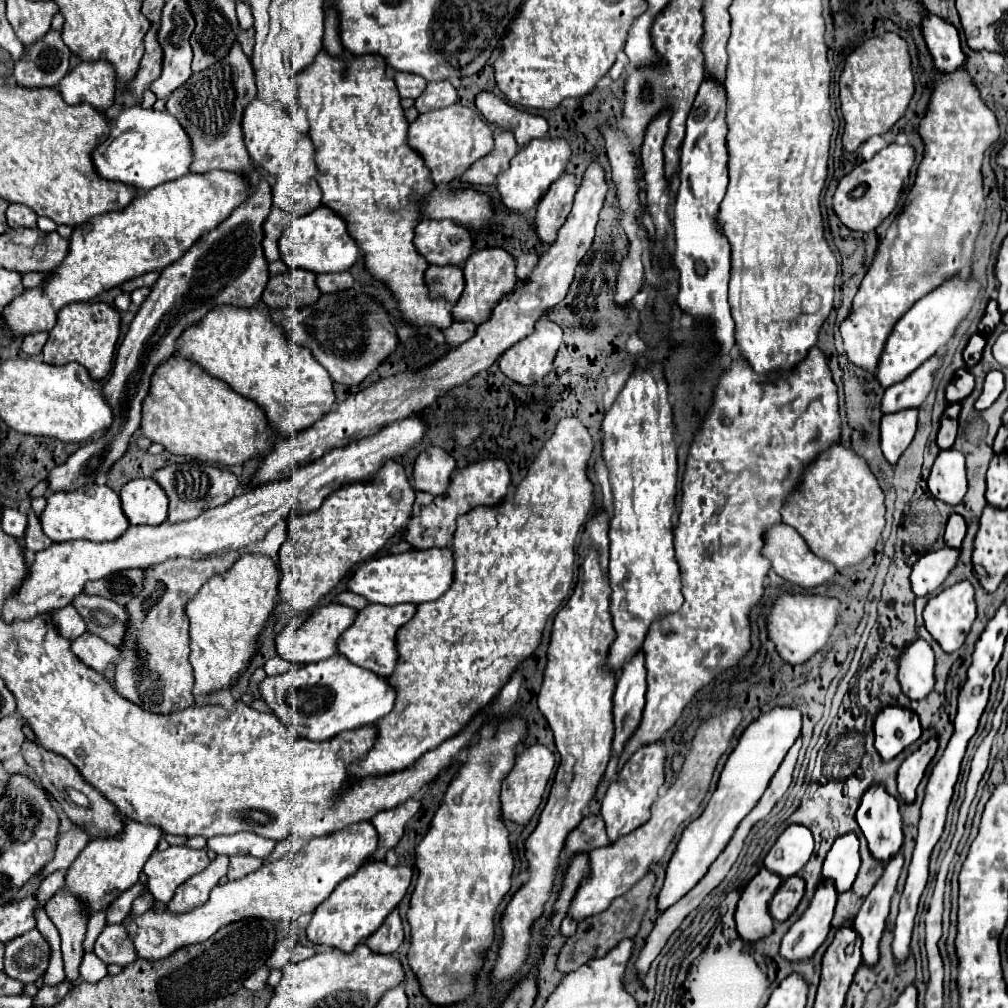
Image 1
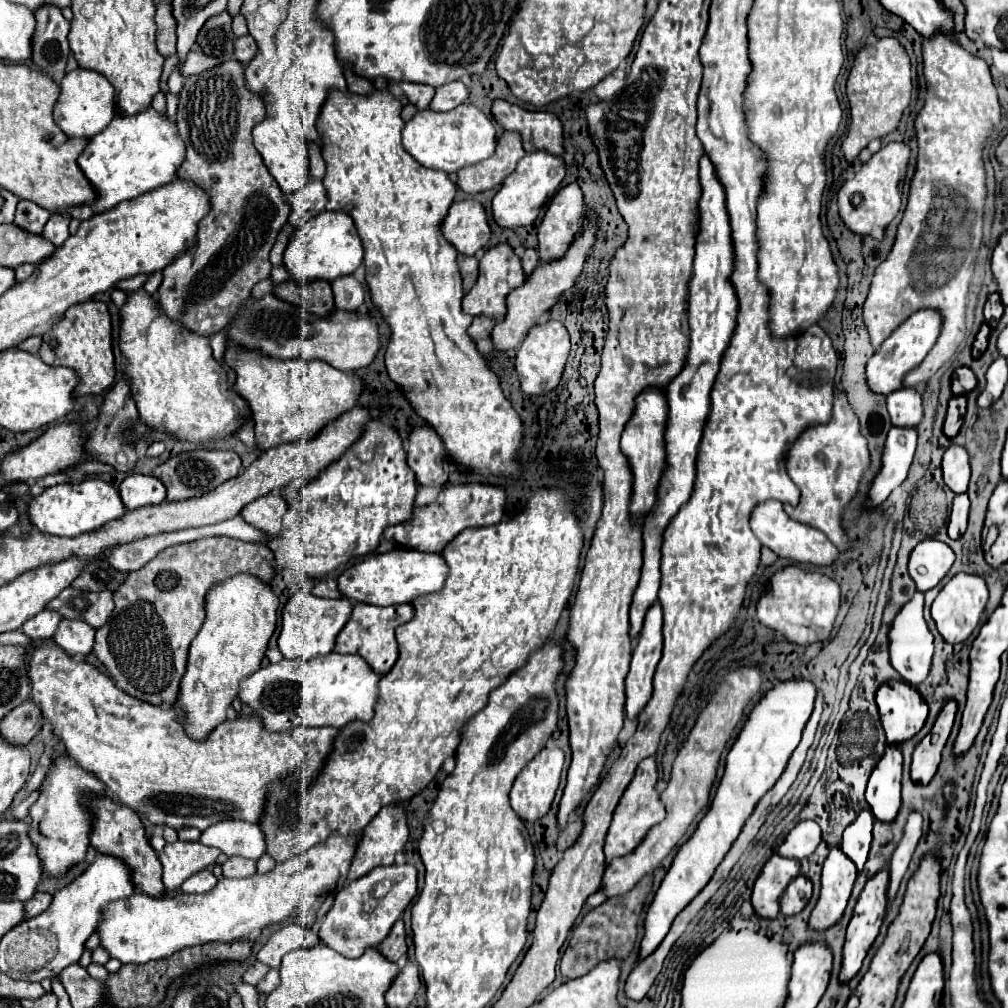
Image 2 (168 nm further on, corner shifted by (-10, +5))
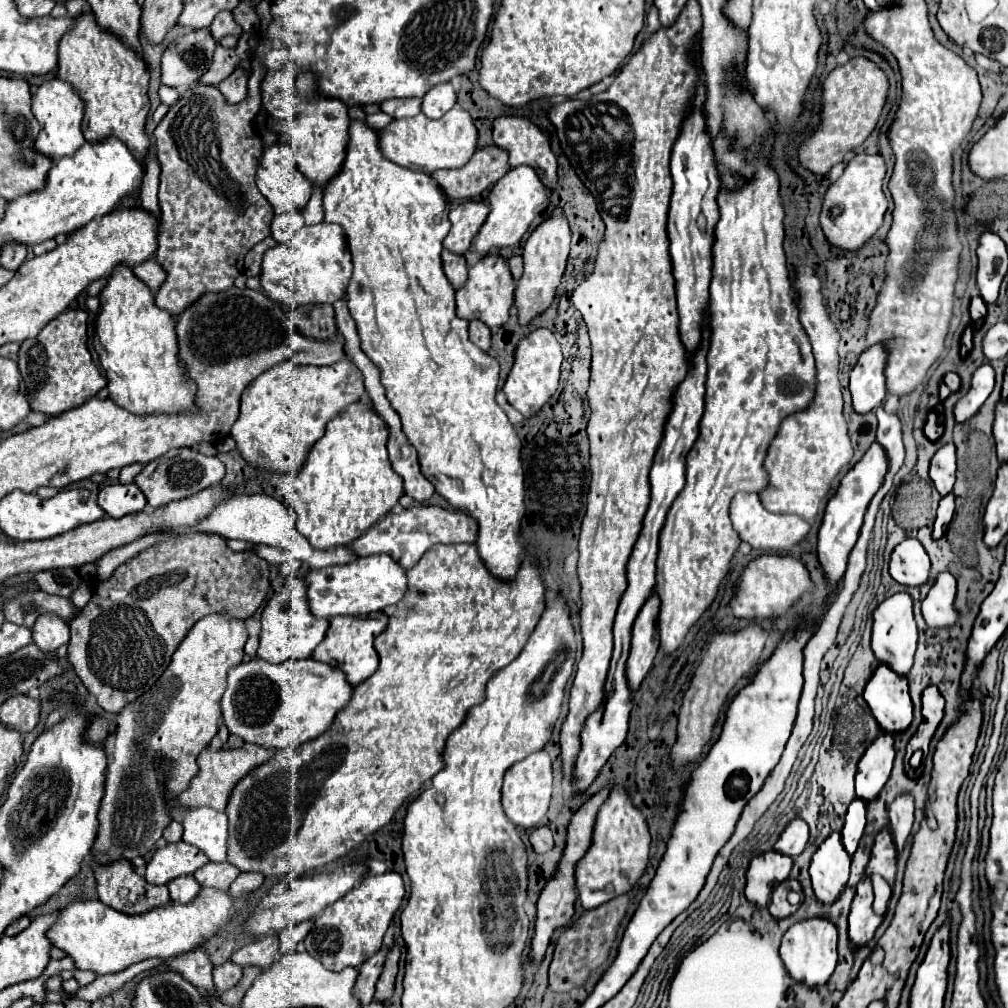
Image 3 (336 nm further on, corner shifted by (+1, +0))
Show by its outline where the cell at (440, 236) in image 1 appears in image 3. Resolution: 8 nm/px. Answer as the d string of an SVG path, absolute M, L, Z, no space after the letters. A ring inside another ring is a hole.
M464 201L450 209L450 233L444 239L444 247L454 253L466 253L474 235L480 231L488 215L488 205L482 201Z

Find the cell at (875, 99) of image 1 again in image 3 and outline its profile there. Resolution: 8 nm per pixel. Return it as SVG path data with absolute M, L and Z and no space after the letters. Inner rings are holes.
M854 57L846 65L836 67L822 83L822 119L814 133L800 143L798 163L814 175L826 175L832 165L840 163L848 151L862 145L872 133L886 103L886 93L888 79L872 61Z

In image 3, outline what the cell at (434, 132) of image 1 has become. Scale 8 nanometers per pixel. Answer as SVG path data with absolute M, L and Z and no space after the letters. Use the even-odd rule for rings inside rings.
M460 107L450 109L442 119L436 121L420 113L416 117L394 119L390 121L388 127L380 129L380 151L388 161L428 175L438 169L462 167L474 155L476 147L478 147L478 133L474 121Z

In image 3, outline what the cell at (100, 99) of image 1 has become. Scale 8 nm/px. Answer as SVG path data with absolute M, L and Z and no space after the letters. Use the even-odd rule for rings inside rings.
M60 79L44 81L38 87L38 91L32 95L32 113L42 127L34 145L32 145L32 149L36 149L36 153L54 161L54 159L72 155L80 145L86 143L82 137L82 129L80 129L80 121L84 115L84 103L76 95L72 85L66 85Z

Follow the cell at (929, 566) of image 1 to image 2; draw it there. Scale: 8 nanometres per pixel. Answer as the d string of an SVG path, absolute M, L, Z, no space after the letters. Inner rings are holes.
M925 540L915 546L909 560L911 578L915 580L917 590L927 592L935 588L949 572L955 562L955 552L939 540Z

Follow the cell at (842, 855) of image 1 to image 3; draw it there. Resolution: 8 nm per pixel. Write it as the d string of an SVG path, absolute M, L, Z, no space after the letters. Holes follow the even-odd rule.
M854 799L848 805L846 823L842 829L842 841L844 841L844 847L850 855L854 855L858 841L864 833L864 827L866 827L866 803L864 803L864 799Z

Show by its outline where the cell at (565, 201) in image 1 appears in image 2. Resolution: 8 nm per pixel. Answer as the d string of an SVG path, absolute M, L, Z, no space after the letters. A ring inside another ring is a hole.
M567 184L557 190L553 200L547 206L547 212L539 226L539 256L545 262L551 262L567 252L575 230L585 214L583 192L579 184Z

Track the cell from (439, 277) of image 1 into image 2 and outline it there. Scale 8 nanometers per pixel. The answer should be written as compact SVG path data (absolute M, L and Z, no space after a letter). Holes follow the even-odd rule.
M459 254L457 256L457 264L459 264L461 278L463 278L463 290L469 292L471 286L475 284L475 278L477 278L477 260L473 256Z

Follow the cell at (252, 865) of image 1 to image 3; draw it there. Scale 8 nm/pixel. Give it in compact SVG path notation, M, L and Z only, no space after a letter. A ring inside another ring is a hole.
M206 863L194 873L194 879L200 883L200 887L212 887L218 891L228 891L230 883L240 875L236 867L230 863Z

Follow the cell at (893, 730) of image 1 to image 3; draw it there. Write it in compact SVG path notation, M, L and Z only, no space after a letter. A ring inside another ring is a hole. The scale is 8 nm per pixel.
M880 663L866 683L864 699L876 721L888 733L900 733L912 723L912 701L908 681L896 675L888 665Z

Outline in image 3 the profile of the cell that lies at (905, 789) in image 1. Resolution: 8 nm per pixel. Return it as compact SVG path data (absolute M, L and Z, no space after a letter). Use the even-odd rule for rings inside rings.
M928 685L922 691L922 723L920 723L918 731L914 733L914 737L908 741L908 749L906 749L908 757L916 749L922 749L924 753L928 753L928 743L930 743L938 723L942 721L942 715L944 715L944 697L940 695L936 685Z

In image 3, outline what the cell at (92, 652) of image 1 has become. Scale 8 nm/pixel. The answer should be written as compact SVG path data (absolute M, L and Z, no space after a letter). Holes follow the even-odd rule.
M46 613L40 615L34 621L32 627L32 641L42 649L42 651L56 651L60 645L66 645L70 639L70 629L68 625L60 619L56 613Z

